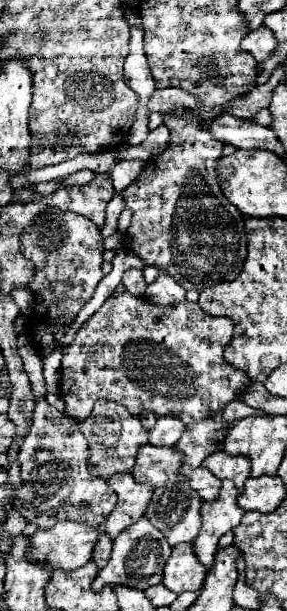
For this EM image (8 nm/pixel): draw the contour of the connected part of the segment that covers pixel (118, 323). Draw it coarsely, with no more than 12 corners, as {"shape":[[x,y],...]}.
{"shape":[[109,296],[63,346],[65,414],[205,420],[251,382],[233,322]]}

